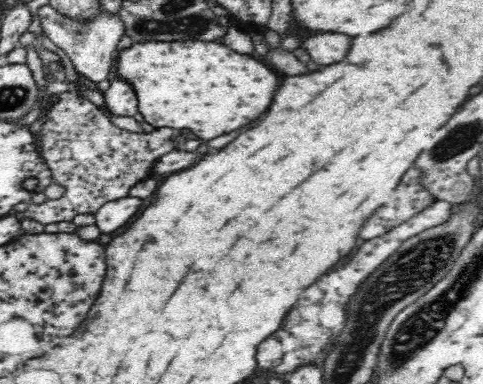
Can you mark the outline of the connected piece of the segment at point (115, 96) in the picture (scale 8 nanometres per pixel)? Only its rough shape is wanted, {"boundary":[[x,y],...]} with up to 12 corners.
{"boundary":[[120,79],[102,89],[102,111],[115,117],[138,112],[133,88]]}

